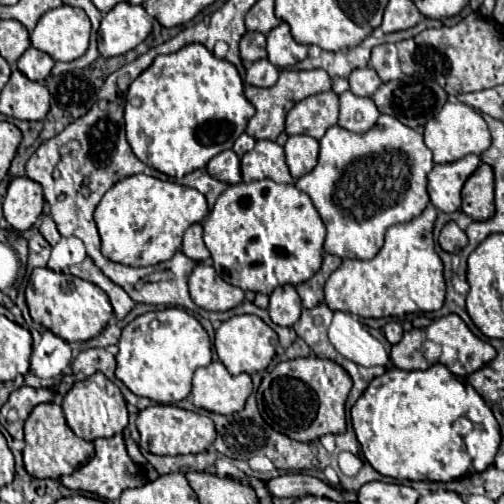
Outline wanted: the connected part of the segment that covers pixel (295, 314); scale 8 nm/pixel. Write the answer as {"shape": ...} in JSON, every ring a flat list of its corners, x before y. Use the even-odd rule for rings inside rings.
{"shape":[[293,286,275,288,269,302,269,316,277,326,293,326,301,316,301,300]]}

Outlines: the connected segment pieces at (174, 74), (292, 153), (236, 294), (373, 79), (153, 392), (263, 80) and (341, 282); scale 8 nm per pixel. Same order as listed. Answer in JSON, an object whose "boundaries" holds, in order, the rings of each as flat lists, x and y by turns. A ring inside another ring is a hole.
{"boundaries":[[[187,44,179,52,157,56,151,68,131,82,125,128,127,140,141,162,171,178,183,178,197,168,205,168,215,154,233,148,253,114,255,108,245,98,237,68,213,56,203,44]],[[307,134,289,136,285,144,285,158,291,176,301,178,307,172,311,172,311,168,315,168,317,164,317,154,319,154,319,142,315,138]],[[197,264,189,276,189,292,199,308,211,312,225,312,239,306,245,298,243,290,227,284,217,276,211,264]],[[361,68,361,70,351,72,349,84,351,84,349,90,355,96,373,96,373,92,381,86,381,78,377,76,373,68]],[[165,308,137,316,123,328,117,348,115,376,135,396,145,396,161,404,173,404,187,398,193,372,211,362,211,342,205,328,181,308]],[[267,58,257,60,247,68,247,82,259,88,269,88,271,84,275,84,277,76,279,76,279,68,275,68]],[[427,204,427,208,413,220,395,224,387,230,387,238,379,254,371,260,347,258,329,276,325,284,325,302,329,308,351,312,361,318,391,318,409,312,433,312,441,310,445,300,445,280,443,264,435,252,433,224,437,218,437,208]]]}

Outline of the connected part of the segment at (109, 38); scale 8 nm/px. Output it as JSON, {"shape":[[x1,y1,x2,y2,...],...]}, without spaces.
{"shape":[[117,4,101,20,99,54,105,58,121,56,139,46,151,32,151,20,143,6]]}

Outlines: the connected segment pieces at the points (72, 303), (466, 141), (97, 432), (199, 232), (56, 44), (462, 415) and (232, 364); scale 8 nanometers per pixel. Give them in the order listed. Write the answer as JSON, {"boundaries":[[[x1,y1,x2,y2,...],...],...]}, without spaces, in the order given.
{"boundaries":[[[35,268,31,272,27,286,27,306,31,318,37,324,43,324,47,330,55,332,59,338,67,340,69,344,87,342,95,338,113,314,109,296,99,286,81,280,73,274,53,272,49,268]],[[447,102,443,110,425,124,425,144,433,152,435,164,449,164,465,158,467,154,479,156,481,152,485,152,491,146,491,134,481,114,475,112,471,106,461,102]],[[95,372,83,382,75,382,73,388,63,398,63,414,69,428,83,440,111,438,117,432,123,432,127,426,127,404,119,388,101,372]],[[193,224,185,236,183,236,183,254,195,262,205,262,209,260,209,250,203,244,203,226]],[[59,6,45,12,31,32,31,46,47,52,53,60,71,62,85,54,91,22,81,8]],[[433,364,427,370,387,370,383,376,375,378,363,392,363,396,351,410,351,418,367,462,379,474,397,480,449,482,467,476,469,470,471,474,483,472,493,464,501,442,499,424,491,408,471,384,459,380,443,364]],[[231,316,217,328,213,344,219,360,231,374,253,374,271,364,277,346,277,334,259,316]]]}

